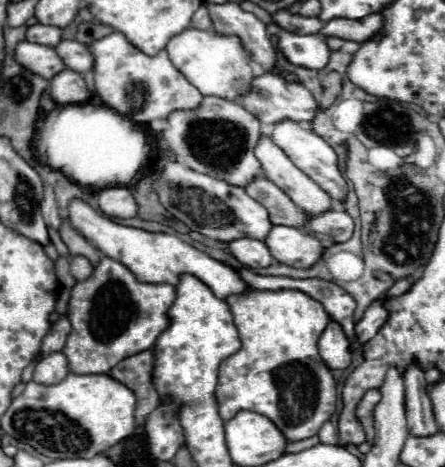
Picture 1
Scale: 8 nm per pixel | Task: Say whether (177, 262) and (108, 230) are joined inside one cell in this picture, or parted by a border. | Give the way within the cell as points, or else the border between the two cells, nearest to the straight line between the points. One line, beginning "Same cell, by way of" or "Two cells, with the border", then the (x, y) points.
Same cell, by way of (143, 251)

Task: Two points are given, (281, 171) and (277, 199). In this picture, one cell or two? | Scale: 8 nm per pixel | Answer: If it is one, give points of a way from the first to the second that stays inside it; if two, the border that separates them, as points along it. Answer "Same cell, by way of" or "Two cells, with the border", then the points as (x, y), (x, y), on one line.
Two cells, with the border (263, 176), (266, 176), (272, 183), (280, 187), (309, 217)

